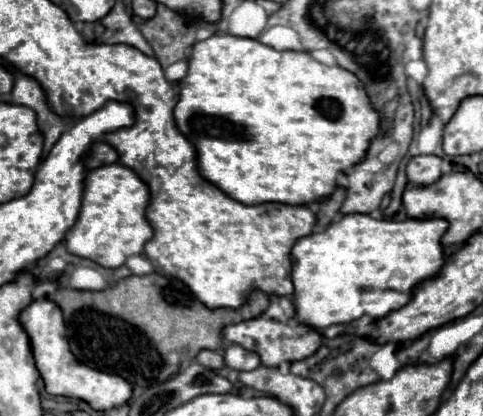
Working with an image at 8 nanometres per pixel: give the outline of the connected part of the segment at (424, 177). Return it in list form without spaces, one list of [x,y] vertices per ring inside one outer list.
[[[415,156],[407,164],[407,178],[415,186],[429,186],[441,176],[441,158],[437,156]]]

